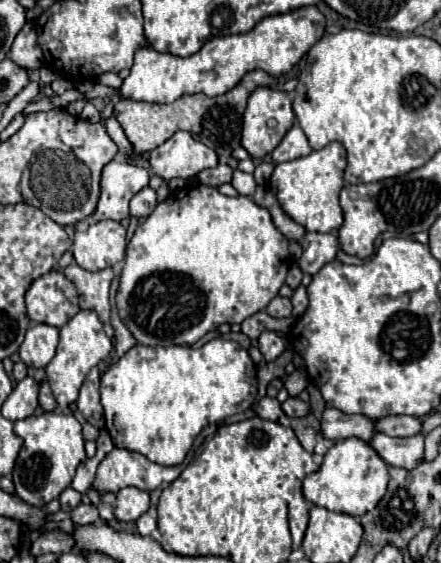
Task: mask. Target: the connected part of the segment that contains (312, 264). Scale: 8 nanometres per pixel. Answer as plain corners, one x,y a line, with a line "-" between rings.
307,232
300,241
303,249
297,264
303,274
317,274
327,262
335,260
339,250
339,240
335,234
321,234
321,232

